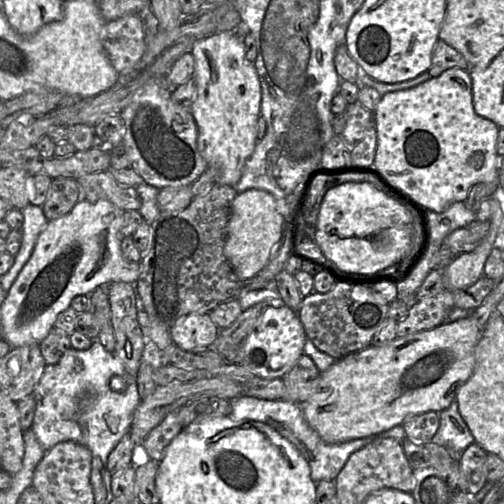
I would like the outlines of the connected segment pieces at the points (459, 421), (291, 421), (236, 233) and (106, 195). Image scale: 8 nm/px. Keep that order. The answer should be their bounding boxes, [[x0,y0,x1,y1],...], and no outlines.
[[431,399,475,454],[228,396,406,483],[224,189,282,281],[76,171,141,211]]

